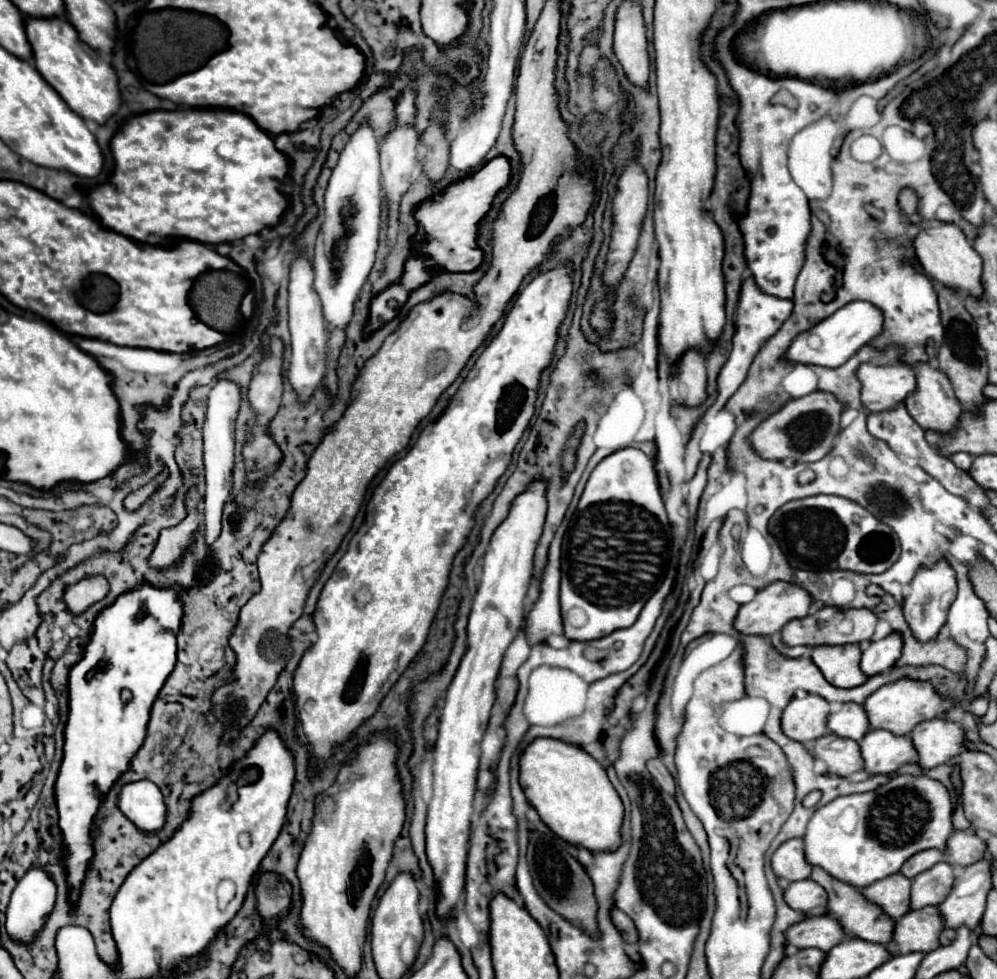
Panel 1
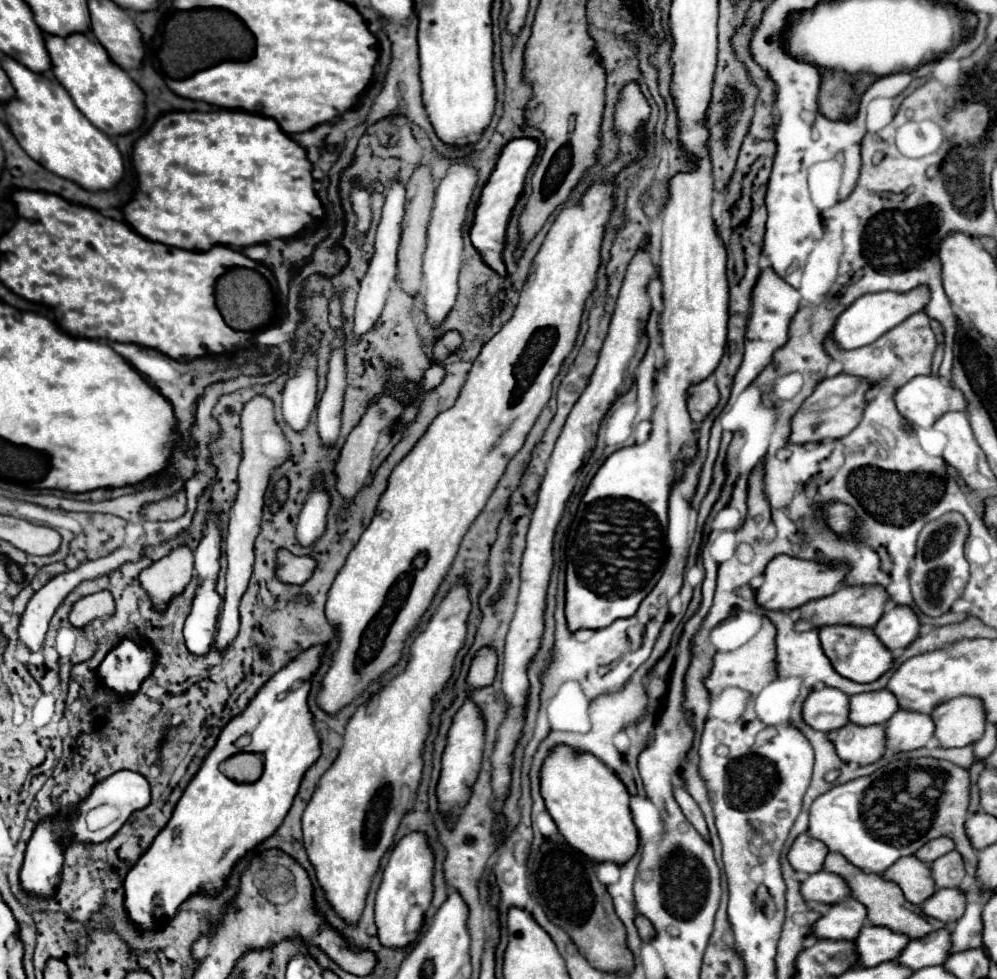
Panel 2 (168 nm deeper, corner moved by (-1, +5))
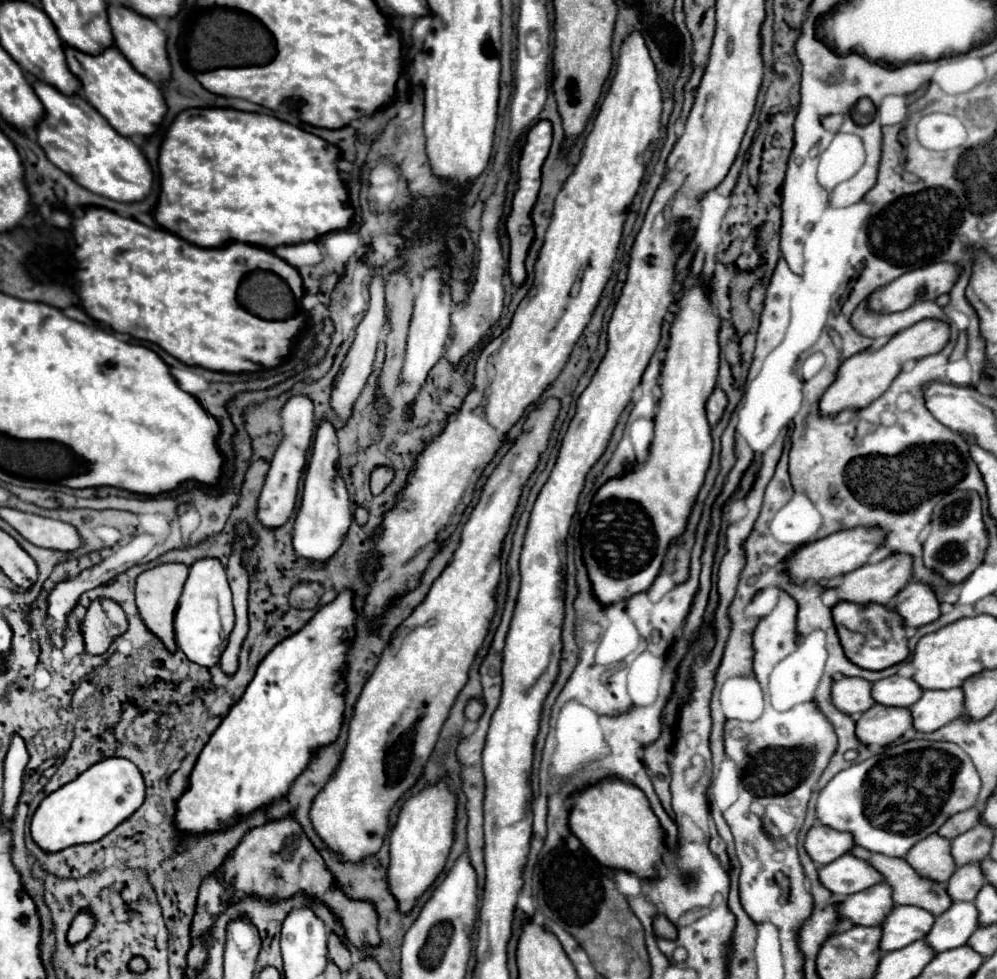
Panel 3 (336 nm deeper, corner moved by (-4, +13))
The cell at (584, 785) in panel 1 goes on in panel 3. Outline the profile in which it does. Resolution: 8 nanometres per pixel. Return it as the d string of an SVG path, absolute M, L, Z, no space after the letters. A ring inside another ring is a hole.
M617 778L585 788L585 792L575 798L569 816L569 826L571 832L581 840L581 844L603 866L623 870L647 880L655 878L667 834L659 818L653 814L647 796L639 788Z

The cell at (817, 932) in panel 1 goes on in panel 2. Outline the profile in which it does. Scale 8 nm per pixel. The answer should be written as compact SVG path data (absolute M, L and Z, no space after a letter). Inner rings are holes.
M848 898L834 904L828 914L820 916L812 924L812 934L822 940L854 940L864 924L864 906Z

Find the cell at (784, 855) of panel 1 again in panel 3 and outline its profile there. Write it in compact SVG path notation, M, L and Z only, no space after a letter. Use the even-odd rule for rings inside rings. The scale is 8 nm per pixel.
M823 824L813 826L805 838L805 848L819 866L825 866L837 860L839 856L847 854L853 846L855 846L855 840L851 832L839 832Z

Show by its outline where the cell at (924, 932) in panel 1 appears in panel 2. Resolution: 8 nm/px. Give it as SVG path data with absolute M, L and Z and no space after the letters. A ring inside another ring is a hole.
M942 888L934 892L922 906L922 914L948 922L950 918L960 918L966 908L966 896L960 896L958 888Z

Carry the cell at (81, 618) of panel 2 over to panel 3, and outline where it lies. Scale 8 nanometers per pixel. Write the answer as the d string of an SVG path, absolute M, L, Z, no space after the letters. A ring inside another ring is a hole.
M95 600L83 620L85 650L93 656L105 654L111 642L127 632L127 616L113 600Z

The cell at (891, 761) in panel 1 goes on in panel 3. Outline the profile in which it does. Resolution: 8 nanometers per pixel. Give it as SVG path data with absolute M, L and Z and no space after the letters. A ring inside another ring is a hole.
M963 688L925 690L921 700L911 706L913 728L919 732L935 732L937 728L957 720L963 714Z

